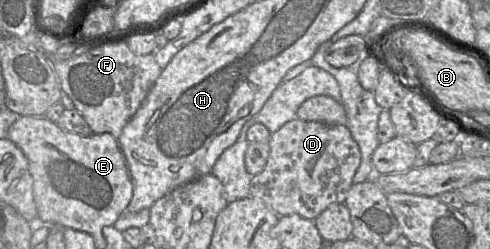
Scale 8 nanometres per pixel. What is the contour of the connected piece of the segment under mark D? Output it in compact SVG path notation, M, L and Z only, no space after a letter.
M294 118L271 134L269 144L270 154L264 170L251 179L251 197L261 199L279 216L298 214L314 223L331 204L345 202L361 162L359 146L346 125L327 125Z

